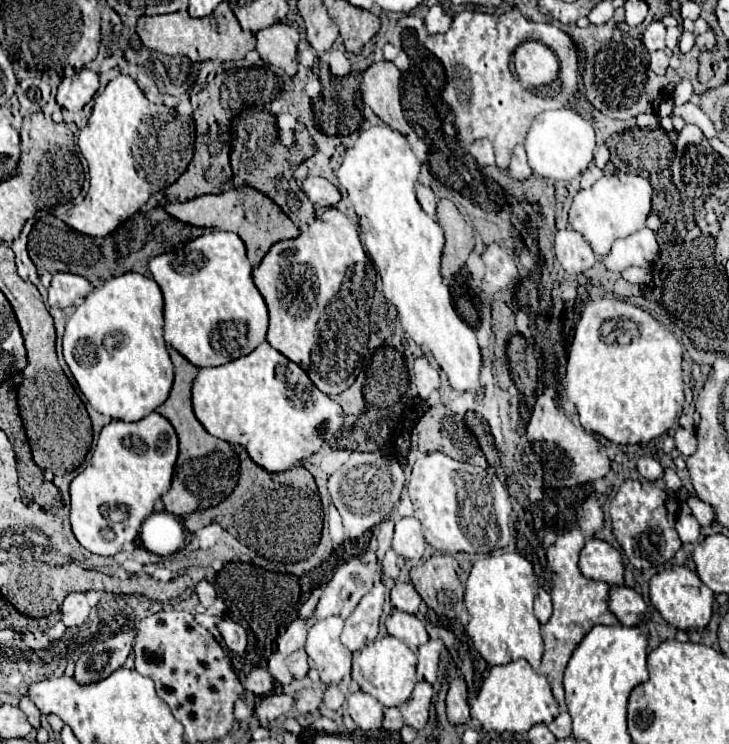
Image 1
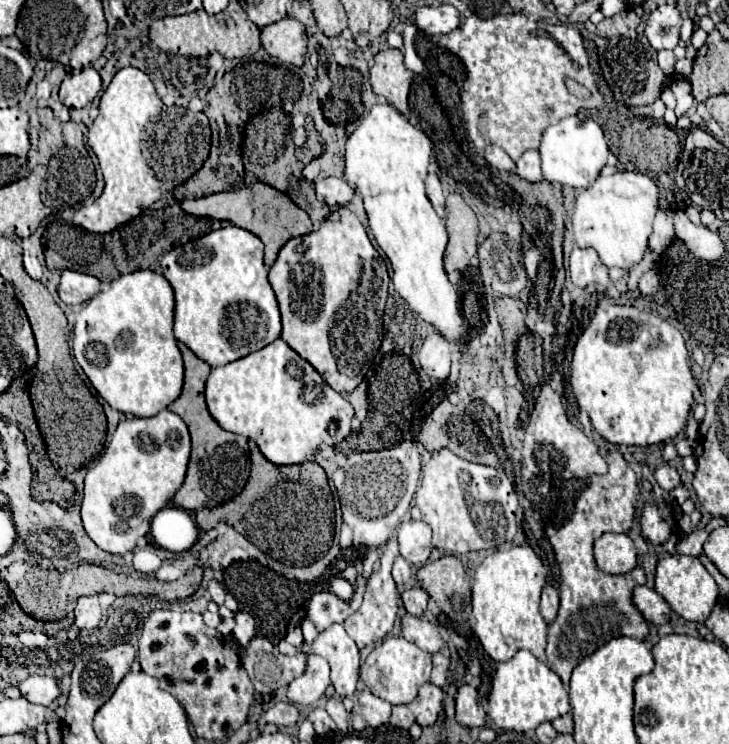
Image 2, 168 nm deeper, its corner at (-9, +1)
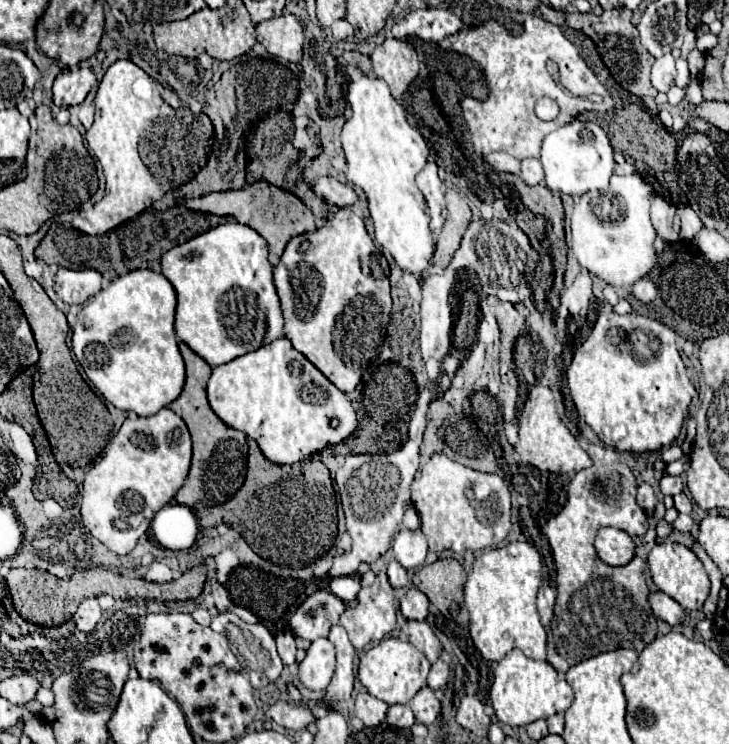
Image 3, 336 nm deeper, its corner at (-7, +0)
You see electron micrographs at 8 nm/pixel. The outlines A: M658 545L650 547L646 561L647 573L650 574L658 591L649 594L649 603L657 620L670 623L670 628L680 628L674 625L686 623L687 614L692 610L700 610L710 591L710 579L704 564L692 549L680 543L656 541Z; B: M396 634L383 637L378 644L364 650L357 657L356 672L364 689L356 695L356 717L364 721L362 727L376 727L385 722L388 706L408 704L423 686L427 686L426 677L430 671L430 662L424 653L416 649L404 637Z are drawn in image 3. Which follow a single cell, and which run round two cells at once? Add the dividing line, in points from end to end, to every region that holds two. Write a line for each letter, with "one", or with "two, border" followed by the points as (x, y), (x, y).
A: two, border (658, 590), (669, 594), (687, 612)
B: two, border (364, 688), (376, 697), (388, 705)

